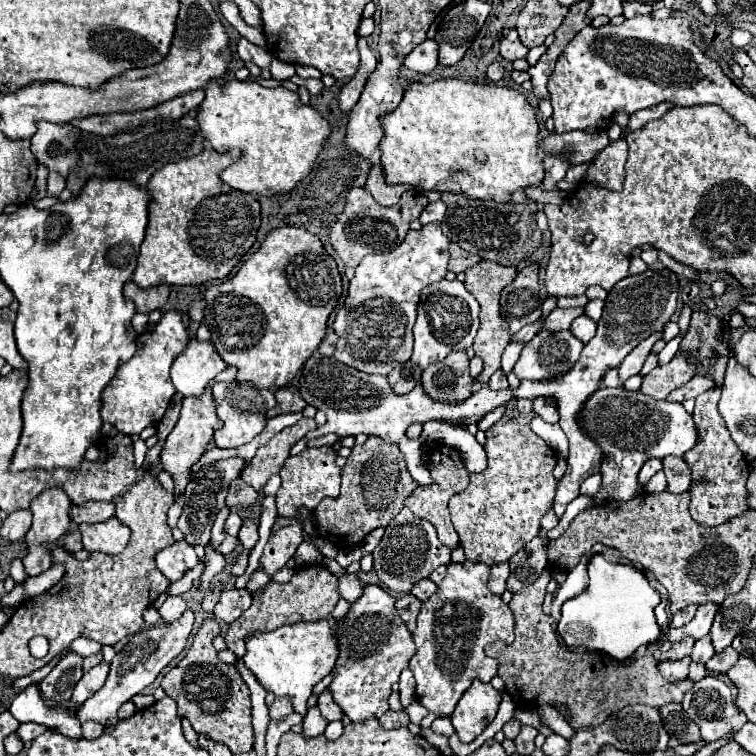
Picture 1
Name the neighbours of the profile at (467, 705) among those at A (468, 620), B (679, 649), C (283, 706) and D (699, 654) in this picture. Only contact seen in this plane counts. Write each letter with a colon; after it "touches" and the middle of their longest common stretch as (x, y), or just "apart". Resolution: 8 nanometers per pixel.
A: touches (465, 691)
B: apart
C: apart
D: apart

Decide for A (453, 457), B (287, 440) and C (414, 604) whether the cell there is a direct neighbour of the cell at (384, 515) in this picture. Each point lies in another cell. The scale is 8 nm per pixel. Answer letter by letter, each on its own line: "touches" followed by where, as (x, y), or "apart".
A: touches (409, 495)
B: apart
C: apart

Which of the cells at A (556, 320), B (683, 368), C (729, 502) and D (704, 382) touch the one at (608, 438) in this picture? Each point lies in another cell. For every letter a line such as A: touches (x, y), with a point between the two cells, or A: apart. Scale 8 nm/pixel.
A: apart
B: touches (651, 396)
C: touches (696, 432)
D: touches (673, 402)

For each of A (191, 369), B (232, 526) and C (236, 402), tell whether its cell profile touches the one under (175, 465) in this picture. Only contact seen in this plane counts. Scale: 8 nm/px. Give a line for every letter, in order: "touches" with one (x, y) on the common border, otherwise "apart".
A: touches (197, 395)
B: apart
C: touches (216, 414)

